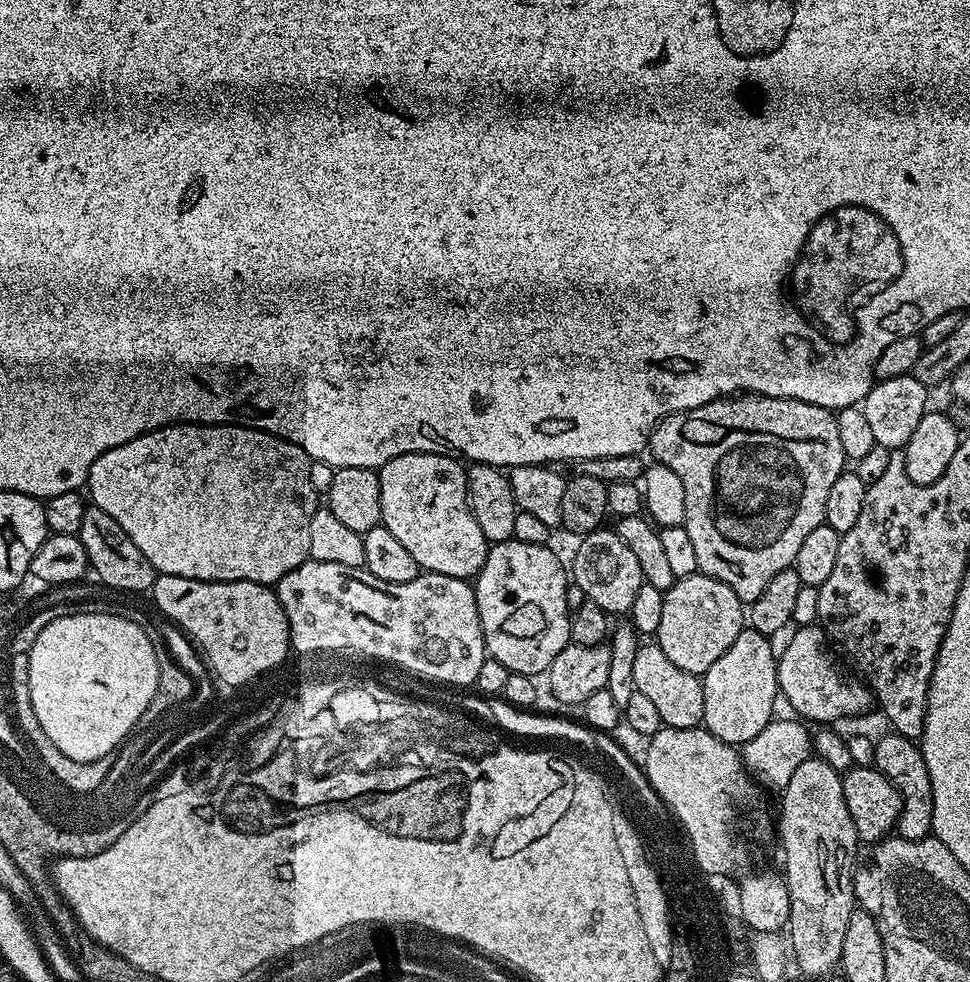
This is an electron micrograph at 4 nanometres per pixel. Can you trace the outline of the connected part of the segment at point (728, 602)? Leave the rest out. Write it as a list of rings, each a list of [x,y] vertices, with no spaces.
[[[681,576],[669,584],[672,585],[664,592],[656,643],[674,666],[702,676],[746,626],[745,605],[740,603],[738,594],[734,594],[726,582],[718,582],[712,576]]]

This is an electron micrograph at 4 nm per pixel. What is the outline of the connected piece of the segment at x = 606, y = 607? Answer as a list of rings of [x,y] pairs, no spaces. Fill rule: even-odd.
[[[601,526],[595,532],[589,532],[579,541],[576,557],[570,564],[570,580],[573,585],[580,587],[584,600],[593,600],[604,612],[631,613],[634,598],[638,590],[646,583],[644,568],[640,565],[640,556],[633,545],[622,542],[622,538],[615,530],[608,526]]]

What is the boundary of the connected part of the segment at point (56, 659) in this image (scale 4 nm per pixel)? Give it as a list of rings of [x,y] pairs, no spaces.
[[[70,614],[69,617],[56,618],[48,626],[42,628],[42,632],[34,641],[34,646],[28,652],[28,669],[30,670],[30,702],[34,702],[34,714],[38,714],[38,722],[42,722],[42,730],[46,730],[46,738],[66,754],[66,758],[76,760],[80,764],[94,762],[104,757],[111,757],[125,743],[124,732],[129,732],[132,720],[142,718],[151,699],[154,698],[158,687],[158,661],[154,654],[154,646],[151,644],[151,635],[144,624],[136,624],[124,616],[114,614]]]

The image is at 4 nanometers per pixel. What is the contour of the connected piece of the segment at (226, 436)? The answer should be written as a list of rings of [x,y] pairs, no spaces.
[[[170,424],[167,428],[144,432],[114,450],[106,450],[90,466],[86,492],[90,500],[92,495],[91,503],[95,507],[106,510],[106,514],[110,514],[110,518],[114,518],[114,522],[118,522],[118,526],[130,534],[130,542],[134,542],[134,546],[146,554],[157,573],[213,582],[249,580],[255,584],[272,586],[287,572],[309,559],[310,518],[318,507],[318,494],[314,486],[310,486],[309,463],[307,454],[298,445],[291,444],[281,436],[261,432],[258,428],[246,428],[243,424]]]

